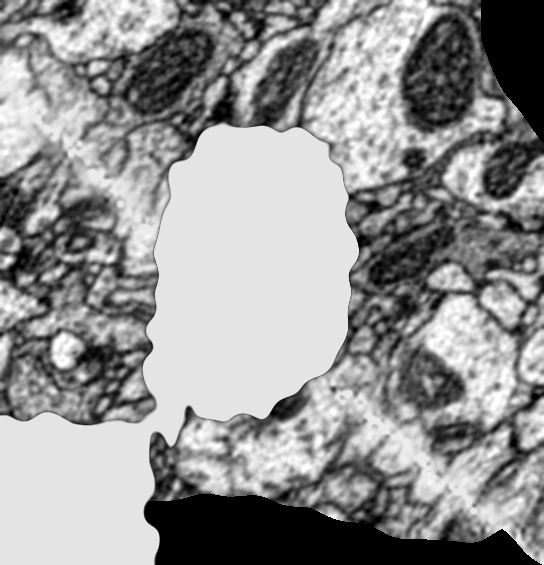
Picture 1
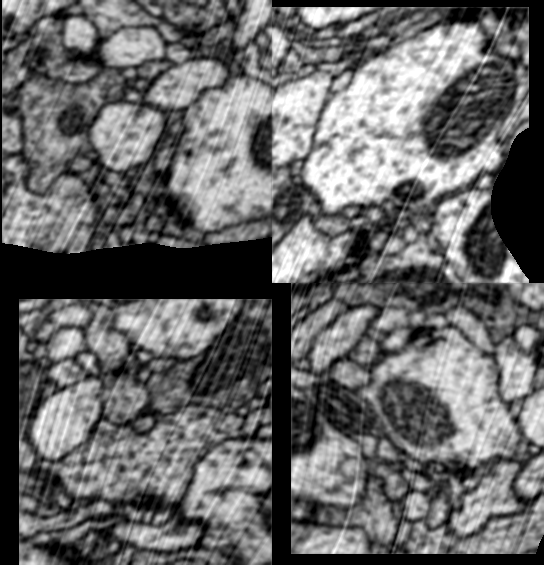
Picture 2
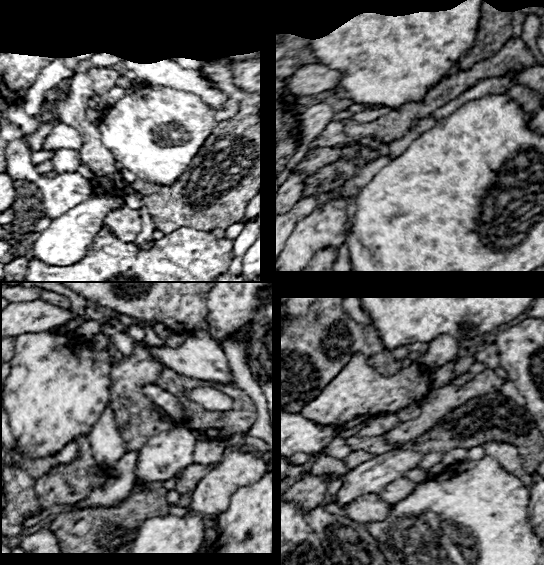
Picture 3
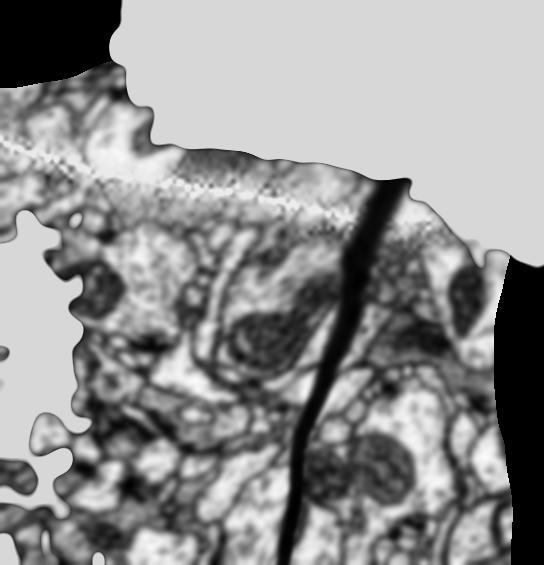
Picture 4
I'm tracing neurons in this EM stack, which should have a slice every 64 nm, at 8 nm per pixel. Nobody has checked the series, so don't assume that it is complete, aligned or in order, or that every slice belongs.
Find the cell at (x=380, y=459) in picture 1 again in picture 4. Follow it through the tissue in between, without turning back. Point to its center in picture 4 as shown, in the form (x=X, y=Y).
(x=402, y=562)

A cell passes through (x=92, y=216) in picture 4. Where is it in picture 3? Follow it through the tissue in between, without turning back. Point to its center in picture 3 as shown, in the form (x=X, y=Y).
(x=125, y=224)

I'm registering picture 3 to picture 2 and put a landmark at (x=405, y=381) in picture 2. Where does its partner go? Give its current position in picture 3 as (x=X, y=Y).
(x=430, y=515)

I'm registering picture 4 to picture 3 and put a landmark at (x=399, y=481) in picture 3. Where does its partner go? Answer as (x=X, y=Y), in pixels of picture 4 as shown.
(x=353, y=405)

